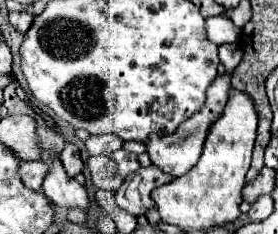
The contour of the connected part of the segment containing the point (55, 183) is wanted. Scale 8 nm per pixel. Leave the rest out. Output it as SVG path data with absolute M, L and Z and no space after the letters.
M51 154L51 166L49 166L47 178L43 180L43 192L53 204L57 204L61 208L79 206L79 208L87 210L89 198L87 198L85 186L81 186L75 178L67 176L59 156L55 156L55 154Z

